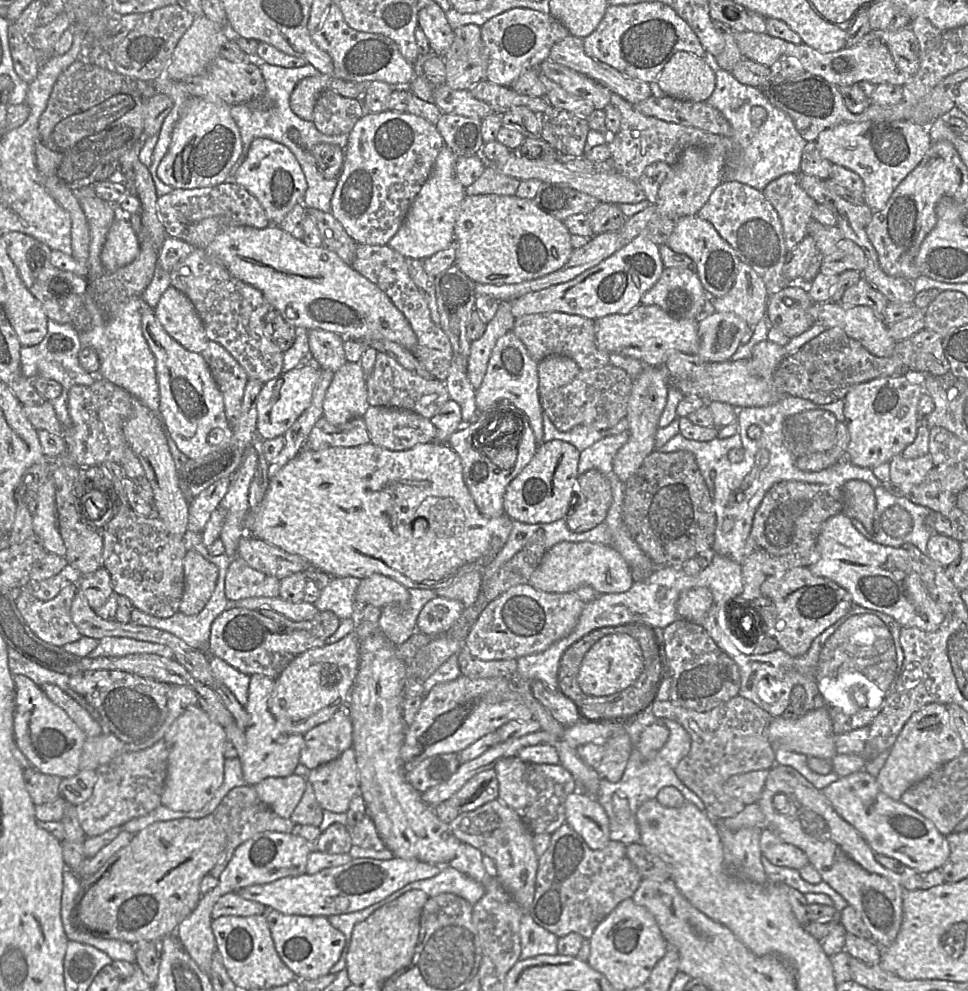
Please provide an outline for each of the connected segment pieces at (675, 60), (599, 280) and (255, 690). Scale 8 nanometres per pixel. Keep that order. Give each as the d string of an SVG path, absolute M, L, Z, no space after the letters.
M689 52L672 55L660 72L656 83L668 96L694 102L706 101L715 89L714 59L699 58Z
M640 233L613 255L576 278L510 301L512 314L520 318L529 314L562 312L592 320L612 314L628 314L641 305L642 297L656 284L665 269L659 246L645 233Z
M259 674L250 675L249 697L246 705L248 724L245 729L245 745L239 758L246 785L255 786L271 777L287 777L294 774L299 764L304 744L303 735L283 733L269 710L269 700L275 687L275 679Z

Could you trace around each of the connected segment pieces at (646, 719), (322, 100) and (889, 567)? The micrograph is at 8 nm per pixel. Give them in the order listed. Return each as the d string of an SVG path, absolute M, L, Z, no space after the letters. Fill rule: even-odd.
M648 708L636 716L625 720L624 730L628 733L632 743L632 751L627 761L626 769L618 782L613 783L601 779L596 800L609 815L610 840L618 841L628 846L632 843L640 842L640 832L635 816L638 808L644 802L655 799L662 788L675 787L684 796L686 802L694 804L702 811L704 811L704 803L679 780L674 771L678 763L689 753L691 748L691 738L680 724L669 719L659 719ZM652 724L666 726L669 730L669 737L653 757L645 759L633 746L638 742L643 730Z
M325 89L315 103L313 123L325 135L349 134L365 113L360 99L344 97Z
M844 512L832 516L823 524L817 544L819 558L808 567L810 572L838 584L851 595L854 605L882 612L896 620L901 627L918 628L926 632L937 631L944 622L945 613L923 586L905 548L883 546L868 540L854 527L851 519Z

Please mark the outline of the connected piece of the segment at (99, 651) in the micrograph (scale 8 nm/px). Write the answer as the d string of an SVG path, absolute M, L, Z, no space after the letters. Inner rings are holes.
M105 637L87 657L122 657L131 654L155 654L173 659L170 647L125 637Z

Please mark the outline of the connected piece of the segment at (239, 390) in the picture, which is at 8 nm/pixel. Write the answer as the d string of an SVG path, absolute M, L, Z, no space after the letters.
M208 341L200 354L222 393L227 421L233 429L240 418L244 390L249 376L235 358L214 341Z

